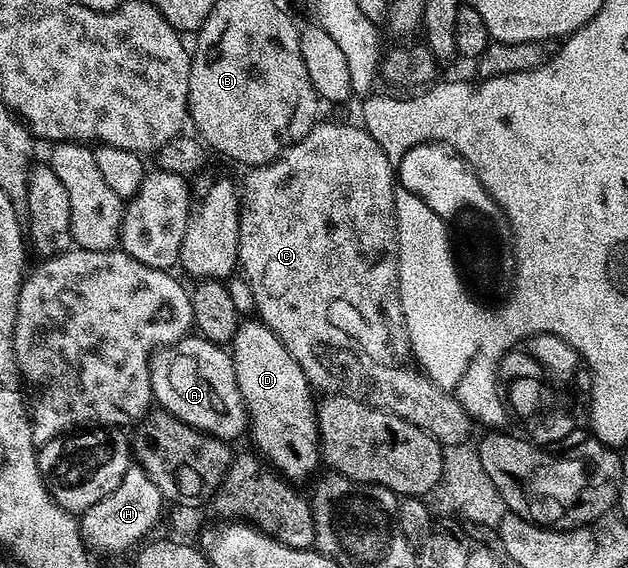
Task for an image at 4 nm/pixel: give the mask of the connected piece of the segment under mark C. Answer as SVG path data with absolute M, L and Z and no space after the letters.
M321 120L313 125L311 131L301 141L296 141L293 145L288 146L269 165L255 166L249 172L252 174L245 179L244 185L242 181L238 265L242 270L242 275L248 280L250 287L254 291L254 303L256 304L256 313L259 320L263 321L266 327L270 327L270 331L274 331L274 335L278 335L278 339L282 339L286 351L290 351L290 355L294 355L298 367L302 367L309 385L317 390L328 388L328 390L331 390L333 388L331 385L337 381L338 384L346 386L347 392L351 394L356 390L356 383L358 383L358 377L360 377L358 371L356 371L358 363L356 363L354 353L352 353L354 339L358 337L356 341L362 345L360 339L364 339L366 333L360 333L360 331L362 329L372 331L372 319L376 317L374 315L376 305L370 305L370 301L382 301L384 297L388 299L392 293L400 293L398 284L398 242L396 240L396 226L398 224L396 193L398 185L394 180L393 162L388 160L379 141L375 141L368 134L367 129L359 124L356 124L357 126L339 125L336 121L323 121Z

